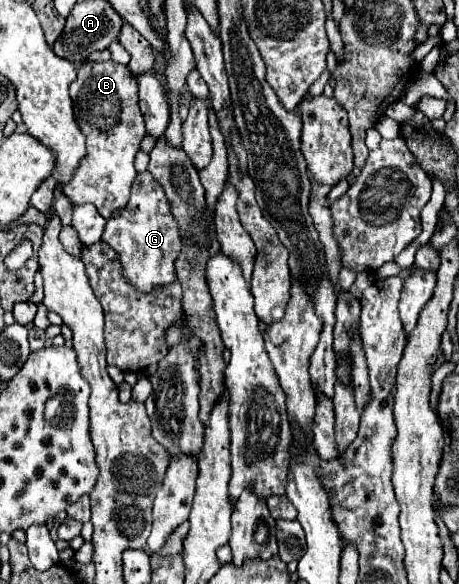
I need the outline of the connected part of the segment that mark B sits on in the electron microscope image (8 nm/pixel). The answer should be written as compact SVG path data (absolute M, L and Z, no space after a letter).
M84 61L78 67L78 79L70 85L70 97L74 101L76 121L86 135L88 153L86 153L86 159L82 159L74 179L64 187L64 193L70 197L74 205L92 203L104 219L110 219L110 215L118 211L118 207L124 207L126 199L130 197L130 183L134 181L134 175L136 175L134 155L138 153L140 141L146 135L144 119L138 109L138 87L136 87L134 73L130 73L126 65L118 65L114 61L102 61L102 63Z

